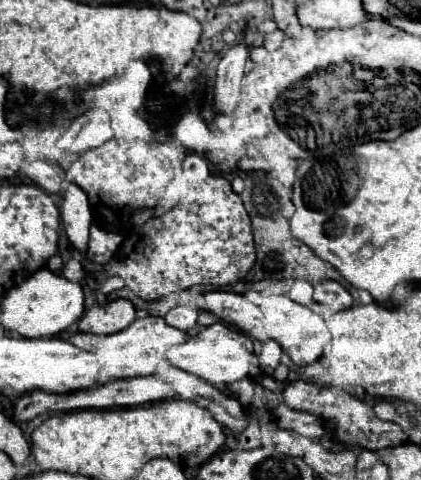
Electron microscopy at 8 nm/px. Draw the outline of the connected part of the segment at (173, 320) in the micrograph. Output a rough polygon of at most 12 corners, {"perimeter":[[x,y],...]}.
{"perimeter":[[188,306],[166,312],[166,324],[188,332],[196,326],[198,314]]}

